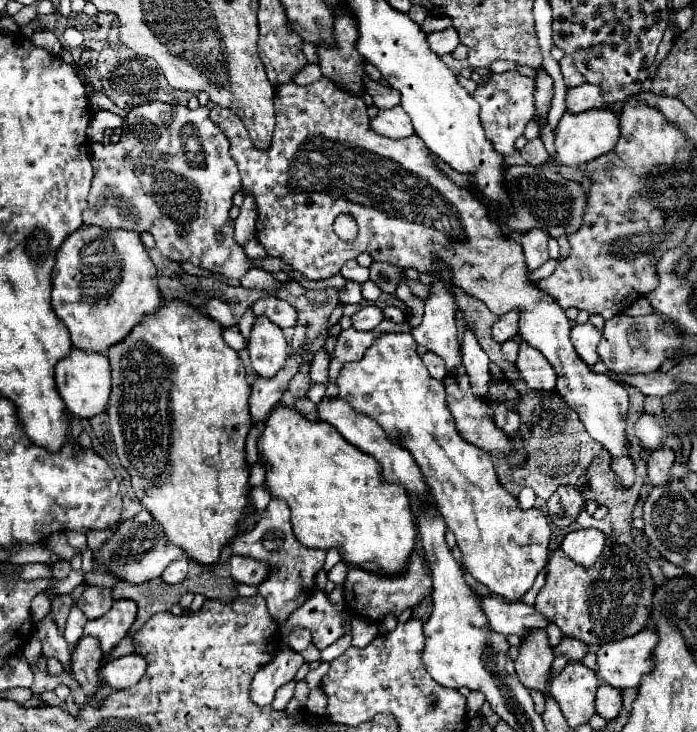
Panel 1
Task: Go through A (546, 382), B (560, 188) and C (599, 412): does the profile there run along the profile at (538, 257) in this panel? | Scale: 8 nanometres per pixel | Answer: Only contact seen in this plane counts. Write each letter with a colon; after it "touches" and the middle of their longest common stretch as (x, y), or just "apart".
A: apart
B: touches (536, 227)
C: touches (523, 254)

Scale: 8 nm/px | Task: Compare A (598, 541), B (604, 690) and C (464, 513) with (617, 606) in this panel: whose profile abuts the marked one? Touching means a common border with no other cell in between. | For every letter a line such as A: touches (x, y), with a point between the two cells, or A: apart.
A: touches (576, 560)
B: apart
C: touches (546, 559)

